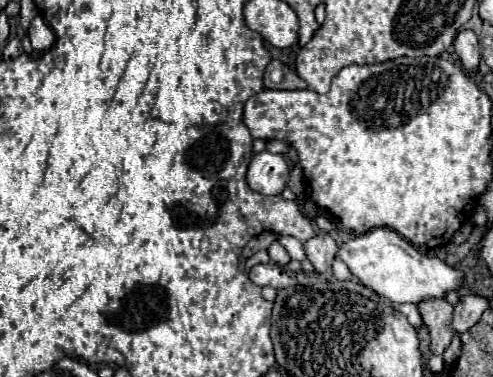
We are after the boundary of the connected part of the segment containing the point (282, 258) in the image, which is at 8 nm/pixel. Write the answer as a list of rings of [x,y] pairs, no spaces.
[[[276,241],[276,243],[272,243],[270,247],[268,247],[268,255],[270,255],[270,259],[274,261],[274,263],[278,263],[278,265],[282,265],[282,267],[286,267],[288,263],[290,263],[290,255],[288,255],[288,251]]]

